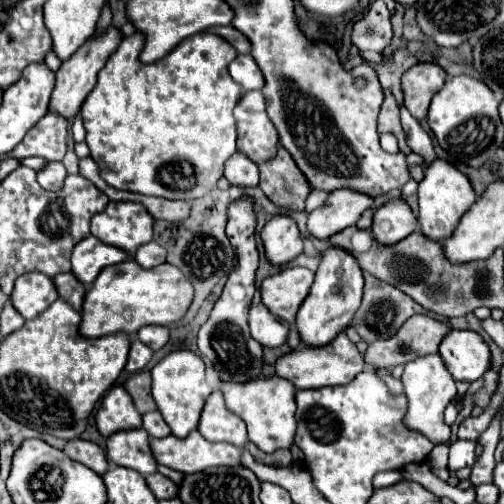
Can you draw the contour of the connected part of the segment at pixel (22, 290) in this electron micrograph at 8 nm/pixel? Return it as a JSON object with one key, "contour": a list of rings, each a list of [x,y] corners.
{"contour":[[[26,273],[16,279],[10,301],[24,319],[34,319],[58,299],[52,277],[42,273]]]}

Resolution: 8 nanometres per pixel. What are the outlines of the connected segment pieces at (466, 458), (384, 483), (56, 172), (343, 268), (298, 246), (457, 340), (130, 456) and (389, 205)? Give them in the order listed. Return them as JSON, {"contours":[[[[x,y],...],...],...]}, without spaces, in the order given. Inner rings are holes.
{"contours":[[[[458,439],[450,447],[450,463],[448,469],[462,469],[472,465],[476,459],[476,441]]],[[[384,471],[384,473],[378,473],[374,477],[374,487],[376,489],[378,487],[388,487],[388,485],[398,483],[398,481],[402,481],[402,473],[400,471]]],[[[60,161],[48,163],[48,167],[44,167],[38,173],[38,183],[48,191],[60,191],[60,187],[64,185],[64,179],[66,179],[66,169],[62,167]]],[[[330,245],[322,253],[322,261],[318,265],[312,291],[308,293],[308,299],[304,299],[304,303],[300,305],[300,311],[298,311],[298,317],[296,317],[296,327],[300,331],[302,343],[326,345],[340,331],[344,331],[350,325],[354,313],[360,307],[362,287],[364,287],[364,277],[362,277],[360,265],[356,263],[356,257],[348,255],[348,251],[344,251],[342,247]]],[[[290,217],[270,219],[264,225],[260,237],[270,265],[282,267],[302,253],[302,237],[296,223]]],[[[450,331],[438,349],[444,367],[456,381],[476,381],[490,367],[490,351],[474,331]]],[[[144,429],[114,433],[106,443],[108,459],[116,465],[136,469],[140,475],[152,475],[158,471],[158,463],[150,449],[150,437]]],[[[390,199],[374,211],[372,233],[374,239],[384,247],[396,245],[400,239],[406,239],[416,227],[418,221],[404,199]]]]}

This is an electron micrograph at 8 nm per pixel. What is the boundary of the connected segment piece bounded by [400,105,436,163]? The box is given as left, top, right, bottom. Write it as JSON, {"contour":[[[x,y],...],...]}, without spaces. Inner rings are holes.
{"contour":[[[402,105],[400,107],[400,119],[402,119],[402,127],[406,131],[406,137],[408,137],[408,145],[414,153],[420,153],[428,163],[436,159],[436,153],[434,153],[434,145],[432,145],[432,139],[430,135],[422,129],[422,125],[408,113],[408,109]]]}

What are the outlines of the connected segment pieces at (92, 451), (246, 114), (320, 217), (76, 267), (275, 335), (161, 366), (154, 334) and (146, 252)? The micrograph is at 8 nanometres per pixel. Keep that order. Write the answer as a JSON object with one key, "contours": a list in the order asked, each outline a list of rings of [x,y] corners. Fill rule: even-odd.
{"contours":[[[[84,439],[68,441],[66,447],[64,447],[64,453],[66,453],[70,459],[74,459],[74,461],[86,465],[86,467],[90,467],[90,469],[96,471],[98,475],[104,475],[106,469],[108,469],[108,461],[106,461],[104,449],[98,447],[98,445],[92,443],[92,441],[84,441]]],[[[248,91],[242,95],[234,109],[234,119],[238,127],[236,151],[244,153],[256,165],[276,155],[278,135],[268,119],[266,99],[260,91]]],[[[352,189],[332,191],[326,201],[328,203],[324,203],[322,207],[314,209],[308,215],[306,227],[308,227],[308,233],[316,239],[330,239],[344,227],[356,225],[360,215],[366,209],[374,207],[372,197],[352,191]]],[[[88,235],[80,243],[76,243],[76,247],[72,249],[70,261],[72,261],[72,273],[76,275],[76,279],[80,279],[82,285],[90,287],[104,267],[122,263],[124,259],[128,259],[126,251],[112,245],[104,245],[94,235]]],[[[262,303],[250,307],[248,311],[248,325],[252,337],[262,347],[282,347],[288,337],[288,323],[278,321]]],[[[172,351],[152,369],[152,397],[172,435],[180,439],[198,427],[198,417],[210,393],[212,387],[204,377],[204,363],[192,351]]],[[[148,325],[142,327],[138,331],[138,339],[148,345],[152,351],[158,351],[160,347],[164,347],[168,343],[168,327],[160,327],[160,325]]],[[[150,241],[150,243],[146,243],[144,247],[138,249],[138,253],[136,253],[134,259],[136,259],[144,269],[150,269],[150,267],[156,267],[156,265],[160,265],[160,263],[166,261],[166,251],[164,251],[164,247],[160,247],[156,241]]]]}

